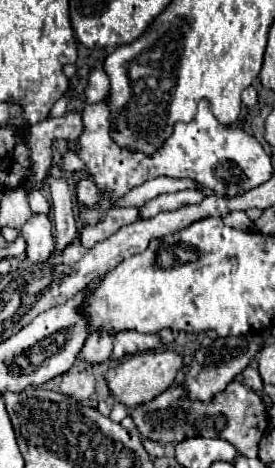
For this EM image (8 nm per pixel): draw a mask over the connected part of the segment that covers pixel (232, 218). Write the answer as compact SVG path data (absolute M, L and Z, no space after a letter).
M229 212L221 220L225 222L225 226L235 228L235 230L253 230L253 222L247 218L245 212Z

